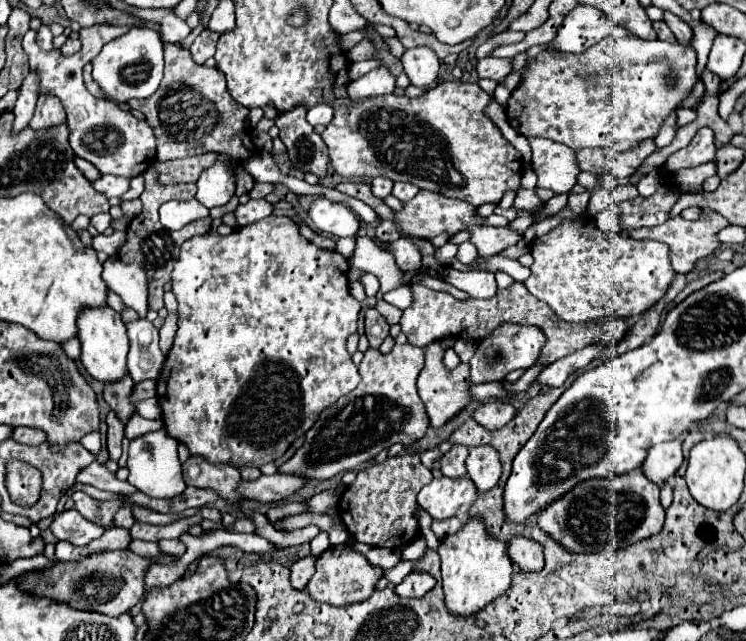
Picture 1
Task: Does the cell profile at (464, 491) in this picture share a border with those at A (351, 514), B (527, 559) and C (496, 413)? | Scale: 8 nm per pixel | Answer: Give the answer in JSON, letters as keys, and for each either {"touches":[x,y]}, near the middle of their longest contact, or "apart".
{"A":{"touches":[420,490]},"B":"apart","C":"apart"}

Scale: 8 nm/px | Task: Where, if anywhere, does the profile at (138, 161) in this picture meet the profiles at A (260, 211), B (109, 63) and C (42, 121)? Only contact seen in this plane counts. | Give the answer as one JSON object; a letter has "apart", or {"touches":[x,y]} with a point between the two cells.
{"A":"apart","B":{"touches":[114,39]},"C":{"touches":[58,100]}}

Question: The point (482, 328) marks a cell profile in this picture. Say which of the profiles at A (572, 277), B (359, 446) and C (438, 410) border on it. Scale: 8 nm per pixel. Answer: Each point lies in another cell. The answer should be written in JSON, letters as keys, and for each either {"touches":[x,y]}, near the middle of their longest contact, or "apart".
{"A":{"touches":[559,316]},"B":{"touches":[415,345]},"C":{"touches":[432,342]}}

